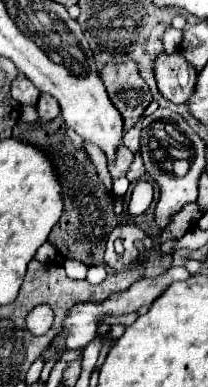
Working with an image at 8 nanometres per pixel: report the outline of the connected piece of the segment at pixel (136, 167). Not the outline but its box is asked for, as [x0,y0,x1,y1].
[127,152,145,182]

